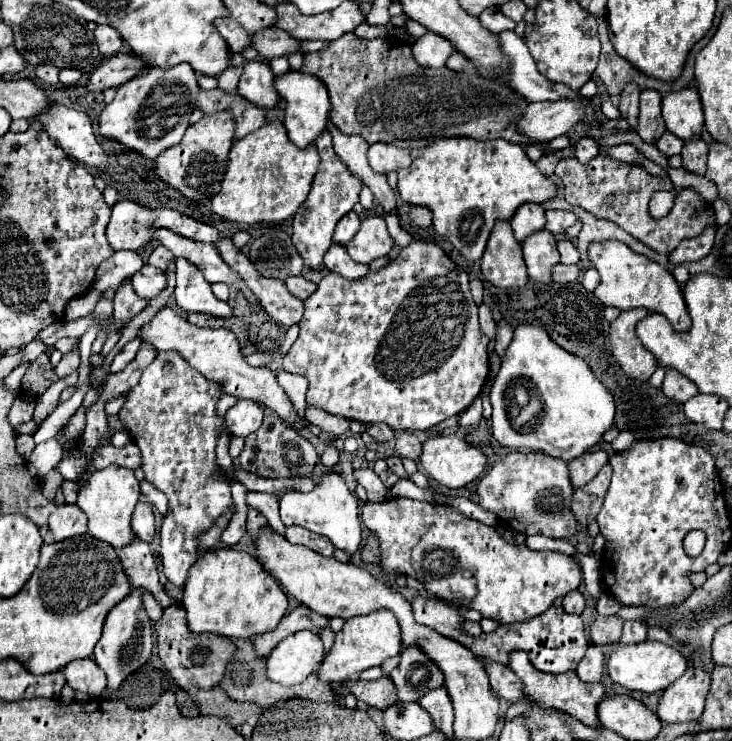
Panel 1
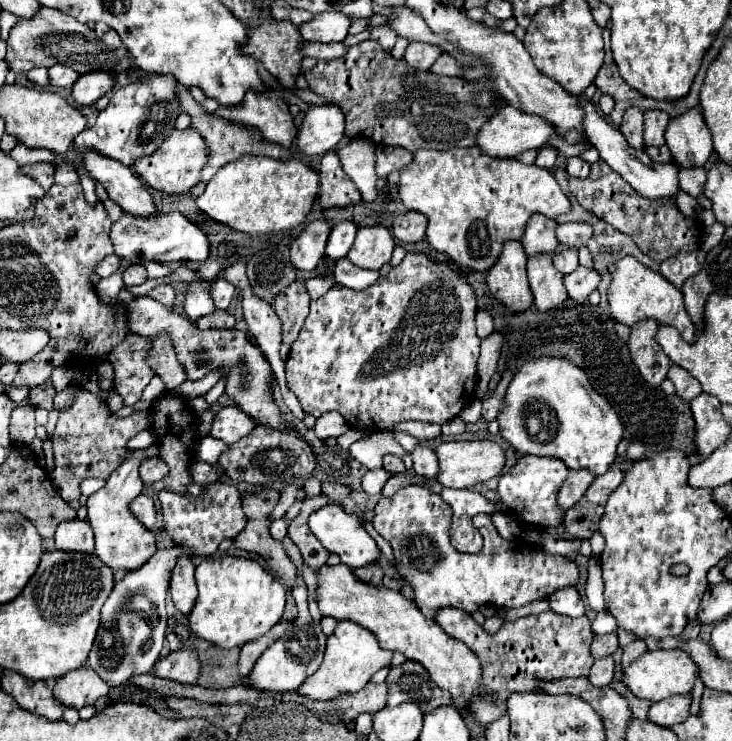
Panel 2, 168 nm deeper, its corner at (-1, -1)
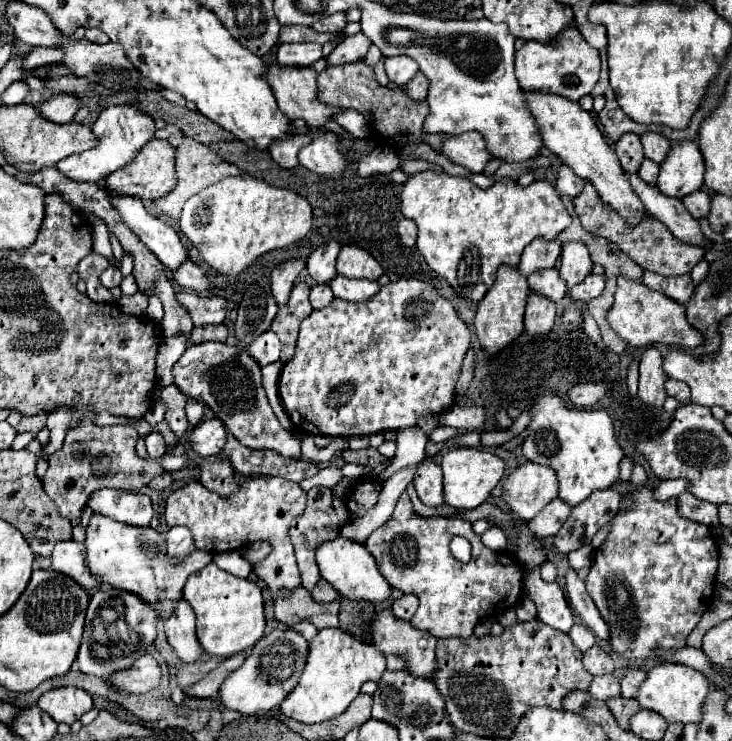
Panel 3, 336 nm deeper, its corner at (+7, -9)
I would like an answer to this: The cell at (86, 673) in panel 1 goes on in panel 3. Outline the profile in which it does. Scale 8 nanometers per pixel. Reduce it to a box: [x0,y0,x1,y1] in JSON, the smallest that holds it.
[38,687,92,725]

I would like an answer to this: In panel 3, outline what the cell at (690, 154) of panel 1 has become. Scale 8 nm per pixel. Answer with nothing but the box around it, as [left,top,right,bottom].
[682,189,710,219]

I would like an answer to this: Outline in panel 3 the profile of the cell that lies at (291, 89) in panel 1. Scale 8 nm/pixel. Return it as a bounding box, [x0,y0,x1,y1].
[298,131,346,177]

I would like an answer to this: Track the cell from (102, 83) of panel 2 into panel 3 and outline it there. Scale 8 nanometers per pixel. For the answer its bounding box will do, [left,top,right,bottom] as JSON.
[40,93,80,123]

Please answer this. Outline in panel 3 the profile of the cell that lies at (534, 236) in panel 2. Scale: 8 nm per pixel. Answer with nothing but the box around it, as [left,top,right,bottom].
[520,237,560,275]

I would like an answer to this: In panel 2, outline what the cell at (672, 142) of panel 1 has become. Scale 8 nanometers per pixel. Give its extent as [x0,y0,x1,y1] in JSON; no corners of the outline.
[644,147,672,163]

